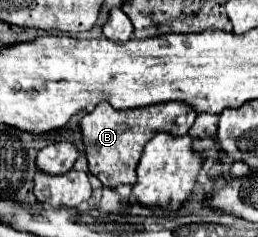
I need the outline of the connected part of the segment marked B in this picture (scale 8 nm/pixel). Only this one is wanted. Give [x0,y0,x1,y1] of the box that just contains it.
[79,103,197,187]

